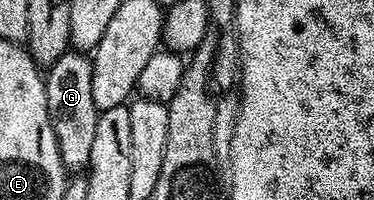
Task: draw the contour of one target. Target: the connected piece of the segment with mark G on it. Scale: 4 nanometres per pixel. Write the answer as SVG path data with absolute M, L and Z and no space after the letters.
M75 50L62 54L62 58L58 58L58 62L47 69L44 89L50 126L54 126L54 138L58 138L58 154L62 154L62 162L69 173L83 173L90 162L90 149L101 113L94 106L91 59L85 53Z

